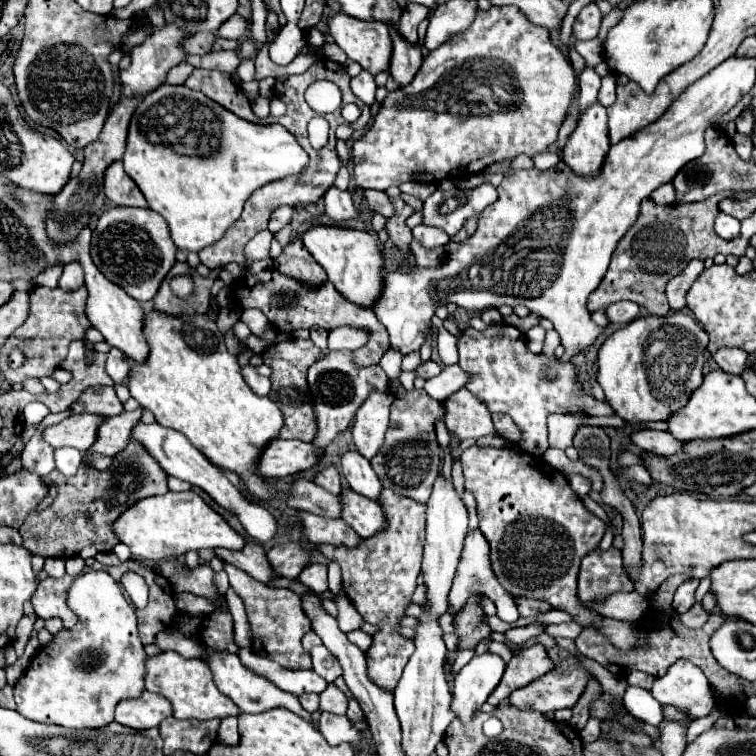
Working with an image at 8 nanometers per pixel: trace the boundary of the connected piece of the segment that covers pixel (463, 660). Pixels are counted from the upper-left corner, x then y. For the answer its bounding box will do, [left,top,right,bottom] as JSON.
[451,650,475,675]

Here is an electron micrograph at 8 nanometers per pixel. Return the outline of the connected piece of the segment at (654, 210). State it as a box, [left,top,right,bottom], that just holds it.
[589,191,749,315]

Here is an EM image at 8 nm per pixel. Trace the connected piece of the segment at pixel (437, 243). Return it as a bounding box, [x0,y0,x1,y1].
[413,225,449,249]

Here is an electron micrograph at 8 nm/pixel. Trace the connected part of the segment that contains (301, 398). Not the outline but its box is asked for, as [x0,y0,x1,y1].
[263,339,321,441]

